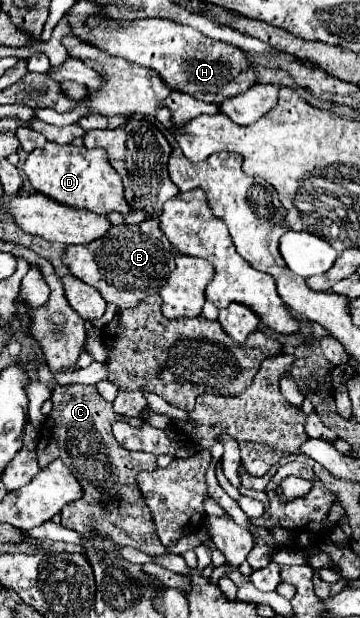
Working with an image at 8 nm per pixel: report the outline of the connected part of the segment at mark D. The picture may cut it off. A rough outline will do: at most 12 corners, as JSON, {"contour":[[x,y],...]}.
{"contour":[[46,143],[22,173],[98,215],[132,213],[106,151]]}

